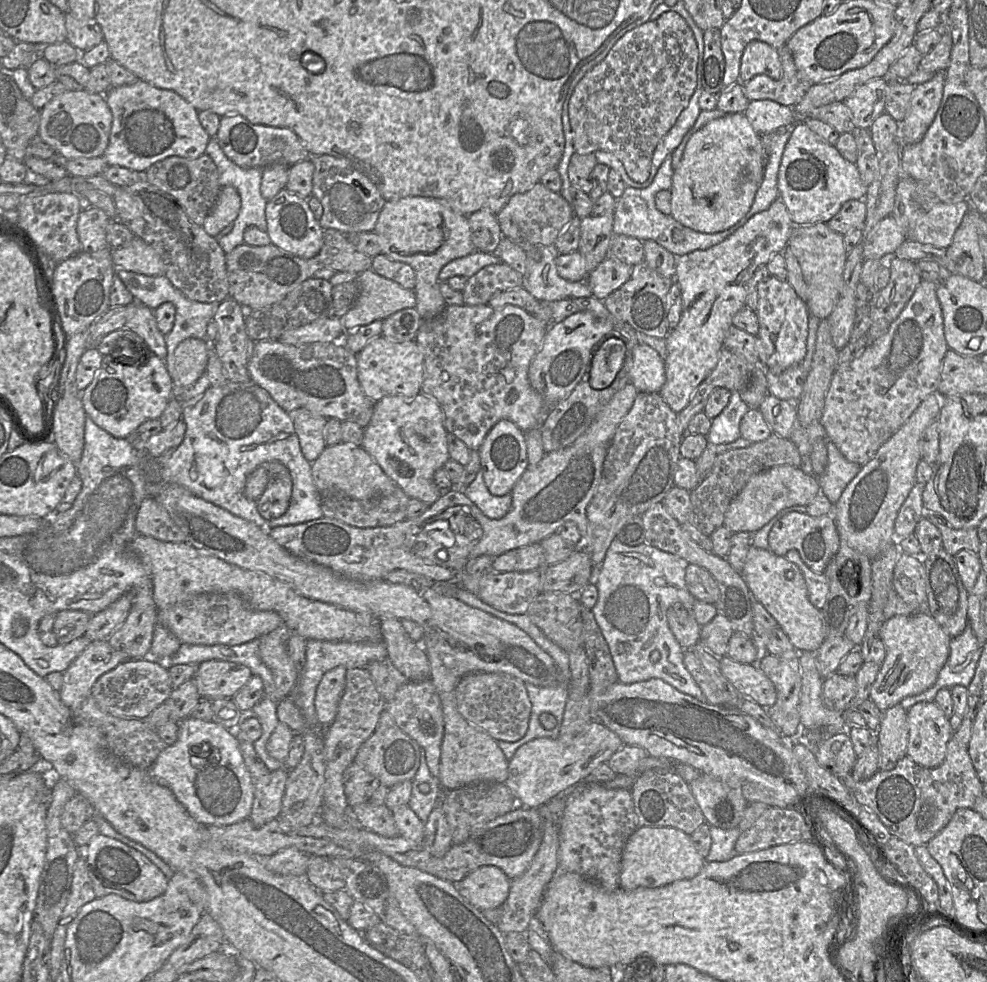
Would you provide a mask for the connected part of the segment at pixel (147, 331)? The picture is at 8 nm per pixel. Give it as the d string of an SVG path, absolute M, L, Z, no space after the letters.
M136 303L135 312L128 319L124 328L134 331L144 340L144 344L149 350L146 355L152 353L165 360L167 356L165 335L157 327L154 310Z

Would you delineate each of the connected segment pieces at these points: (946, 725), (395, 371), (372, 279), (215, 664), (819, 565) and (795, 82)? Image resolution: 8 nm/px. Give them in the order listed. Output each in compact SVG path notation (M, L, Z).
M918 702L907 710L906 755L924 768L939 766L946 756L953 730L949 719L934 702Z
M379 335L371 339L356 354L357 377L364 393L373 401L385 396L402 395L406 398L421 392L424 376L423 353L415 340L393 342Z
M372 269L358 274L357 283L358 296L348 312L340 317L342 325L347 329L358 328L376 320L383 321L401 309L416 306L413 290L403 288Z
M207 660L197 666L193 677L203 700L232 698L253 676L251 670L239 663Z
M790 512L780 518L771 528L768 536L769 549L776 555L785 556L790 550L797 550L801 559L814 572L823 573L840 547L840 536L832 514L810 516L802 512Z
M786 44L777 51L782 64L781 78L775 80L767 75L756 75L744 83L744 94L749 101L772 100L792 108L813 83L798 70Z

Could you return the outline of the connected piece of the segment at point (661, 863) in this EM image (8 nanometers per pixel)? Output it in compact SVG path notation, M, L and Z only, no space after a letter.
M638 827L628 838L620 865L620 887L632 891L640 887L658 888L678 880L692 879L705 866L690 835L673 827Z

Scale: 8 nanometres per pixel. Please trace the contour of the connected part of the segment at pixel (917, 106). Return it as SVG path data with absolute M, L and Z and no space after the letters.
M937 71L931 80L915 86L906 117L898 122L898 141L903 147L924 138L940 106L945 81L945 71Z

